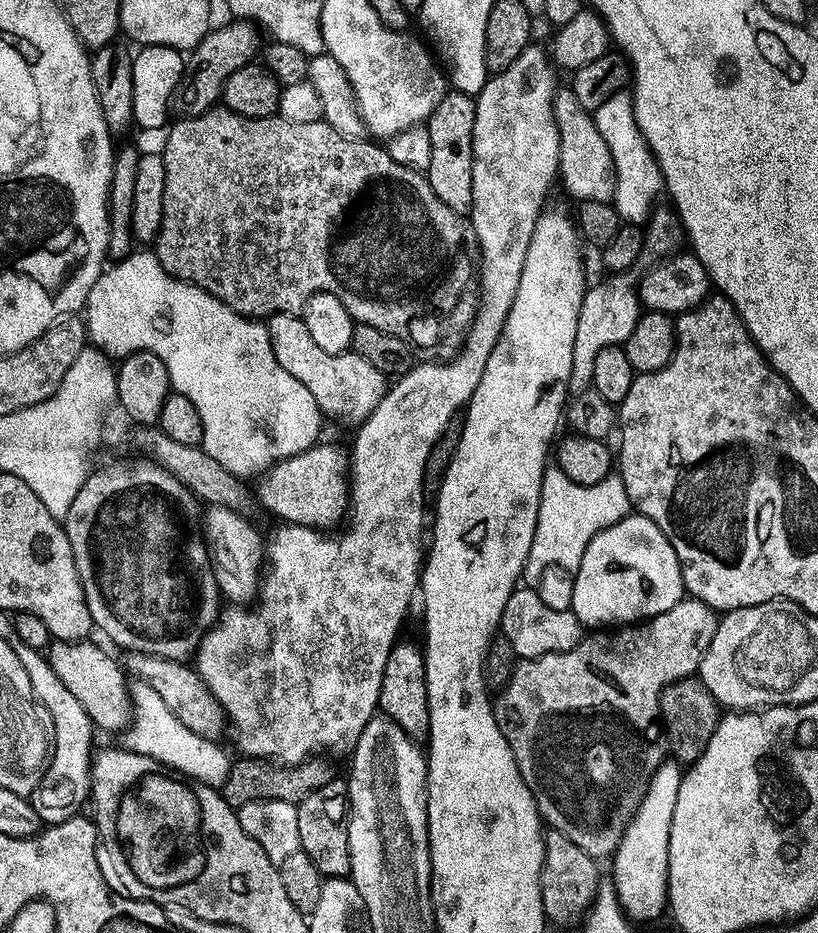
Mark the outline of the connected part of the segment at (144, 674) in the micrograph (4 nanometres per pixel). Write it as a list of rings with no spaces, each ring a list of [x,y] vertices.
[[[128,652],[123,657],[125,669],[133,676],[136,675],[143,683],[150,685],[155,693],[162,698],[162,702],[169,706],[170,712],[184,726],[194,730],[199,737],[207,740],[219,741],[226,729],[227,717],[224,708],[214,698],[212,692],[204,684],[199,674],[187,663],[178,660],[164,659],[161,656],[146,655],[145,652]]]

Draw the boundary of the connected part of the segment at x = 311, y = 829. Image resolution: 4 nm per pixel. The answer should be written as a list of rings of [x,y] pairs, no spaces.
[[[329,779],[321,788],[296,805],[298,810],[298,838],[300,851],[307,854],[310,862],[318,866],[321,877],[347,877],[350,866],[350,846],[348,845],[348,785],[343,779]]]

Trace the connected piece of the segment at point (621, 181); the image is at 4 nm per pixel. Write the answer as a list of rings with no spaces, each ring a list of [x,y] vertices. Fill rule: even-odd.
[[[624,90],[616,92],[596,108],[593,120],[599,133],[610,146],[611,158],[615,162],[615,194],[612,204],[625,223],[645,223],[653,208],[656,194],[663,191],[663,180],[657,160],[651,148],[637,128],[631,95]]]

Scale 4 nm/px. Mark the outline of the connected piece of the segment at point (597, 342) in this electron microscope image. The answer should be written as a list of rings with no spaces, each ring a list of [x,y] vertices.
[[[608,278],[605,284],[596,284],[584,293],[584,301],[578,314],[578,330],[574,334],[574,366],[572,367],[571,387],[583,390],[592,383],[594,358],[598,350],[615,344],[623,345],[630,338],[634,326],[640,321],[642,305],[635,287],[632,288],[624,278]]]

